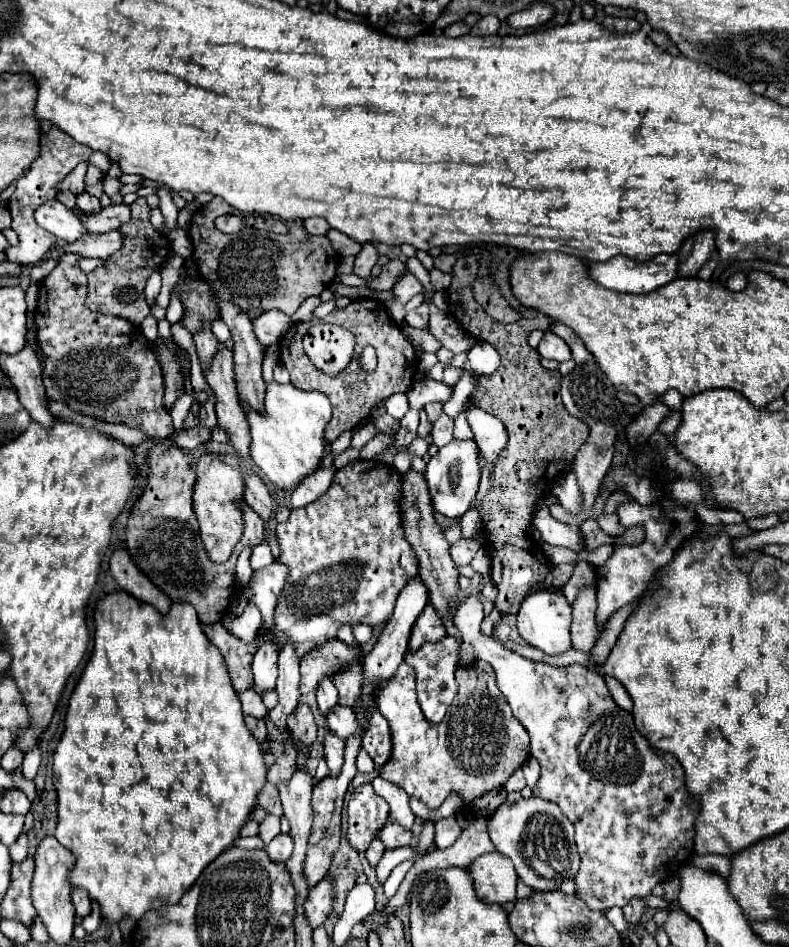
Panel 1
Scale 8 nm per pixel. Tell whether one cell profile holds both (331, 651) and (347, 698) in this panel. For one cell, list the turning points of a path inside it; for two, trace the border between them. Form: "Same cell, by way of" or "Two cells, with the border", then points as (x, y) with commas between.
Two cells, with the border (332, 678), (336, 675), (337, 671), (344, 669), (346, 666), (352, 666), (354, 662), (363, 663)

